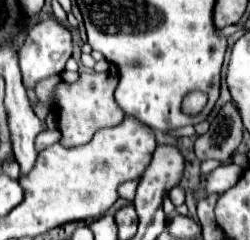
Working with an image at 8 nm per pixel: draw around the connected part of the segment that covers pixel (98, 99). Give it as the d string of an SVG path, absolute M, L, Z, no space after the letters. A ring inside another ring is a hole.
M84 72L84 74L80 74L80 78L76 82L72 82L72 84L60 82L54 88L52 112L58 120L58 130L62 134L60 144L64 144L66 148L88 144L88 140L92 140L92 136L100 128L112 128L124 120L124 110L114 100L116 86L118 86L118 74L114 74L114 72L102 72L102 74Z

